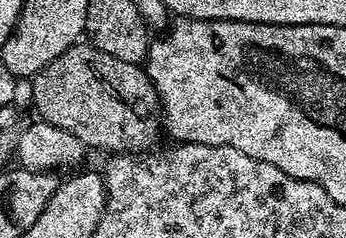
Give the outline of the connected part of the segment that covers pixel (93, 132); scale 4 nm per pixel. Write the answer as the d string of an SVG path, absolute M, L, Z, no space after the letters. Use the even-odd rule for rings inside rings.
M88 42L70 45L59 58L55 58L54 62L36 73L31 84L33 102L40 114L38 117L44 123L57 125L75 134L81 143L90 149L101 147L115 154L137 154L140 153L139 150L149 147L152 138L157 134L160 95L146 69L142 65L105 54Z

